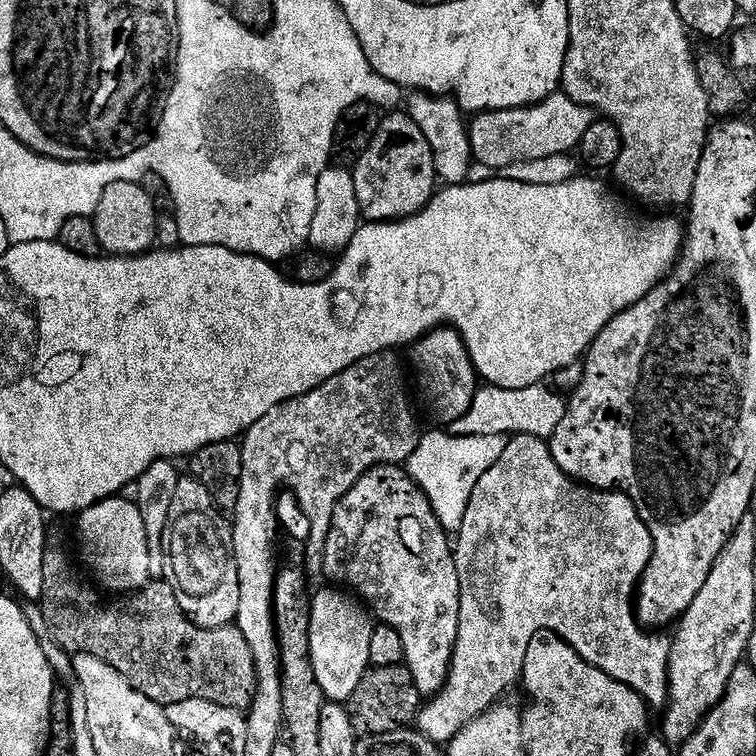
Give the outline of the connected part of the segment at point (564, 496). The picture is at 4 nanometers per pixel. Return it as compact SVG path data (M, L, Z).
M513 435L509 439L506 450L502 450L502 458L482 474L478 486L474 486L474 494L470 494L470 506L466 506L466 518L462 518L462 530L454 540L454 555L456 569L460 579L460 621L458 622L458 642L454 646L452 665L447 682L436 696L431 697L421 707L415 721L415 727L424 736L430 738L430 742L441 746L448 745L474 718L478 718L484 712L495 708L505 699L504 692L521 683L526 662L526 650L530 646L530 638L539 632L557 632L562 639L575 642L578 645L580 656L588 664L602 670L610 678L614 678L619 684L625 684L630 690L634 690L644 699L649 709L660 710L668 702L668 663L670 662L671 639L664 634L649 634L636 618L634 597L639 589L640 580L648 569L648 563L652 557L652 539L650 530L646 530L646 522L638 514L634 502L630 502L628 496L620 492L601 492L590 488L586 484L580 484L569 478L554 462L549 441L534 436Z

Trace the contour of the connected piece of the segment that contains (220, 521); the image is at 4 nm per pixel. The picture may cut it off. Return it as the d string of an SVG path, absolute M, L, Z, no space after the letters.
M181 478L164 531L164 576L174 598L199 628L226 628L238 614L238 566L232 549L232 530L202 482Z

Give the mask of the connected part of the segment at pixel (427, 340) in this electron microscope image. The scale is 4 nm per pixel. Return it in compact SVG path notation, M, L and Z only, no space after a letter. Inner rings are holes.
M445 326L417 340L411 352L412 364L416 367L416 384L433 418L441 420L444 426L455 423L466 414L466 410L470 410L470 402L474 402L474 394L478 391L476 368L466 350L464 339L455 328Z

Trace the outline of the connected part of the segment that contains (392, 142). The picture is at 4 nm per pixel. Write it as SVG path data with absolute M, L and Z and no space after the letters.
M388 114L381 119L366 154L362 154L360 161L351 169L354 190L358 194L360 215L368 222L405 220L408 216L421 212L438 191L438 177L434 166L434 154L430 150L430 142L426 142L422 130L418 130L418 126L414 126L414 122L407 114L392 115L396 114Z

